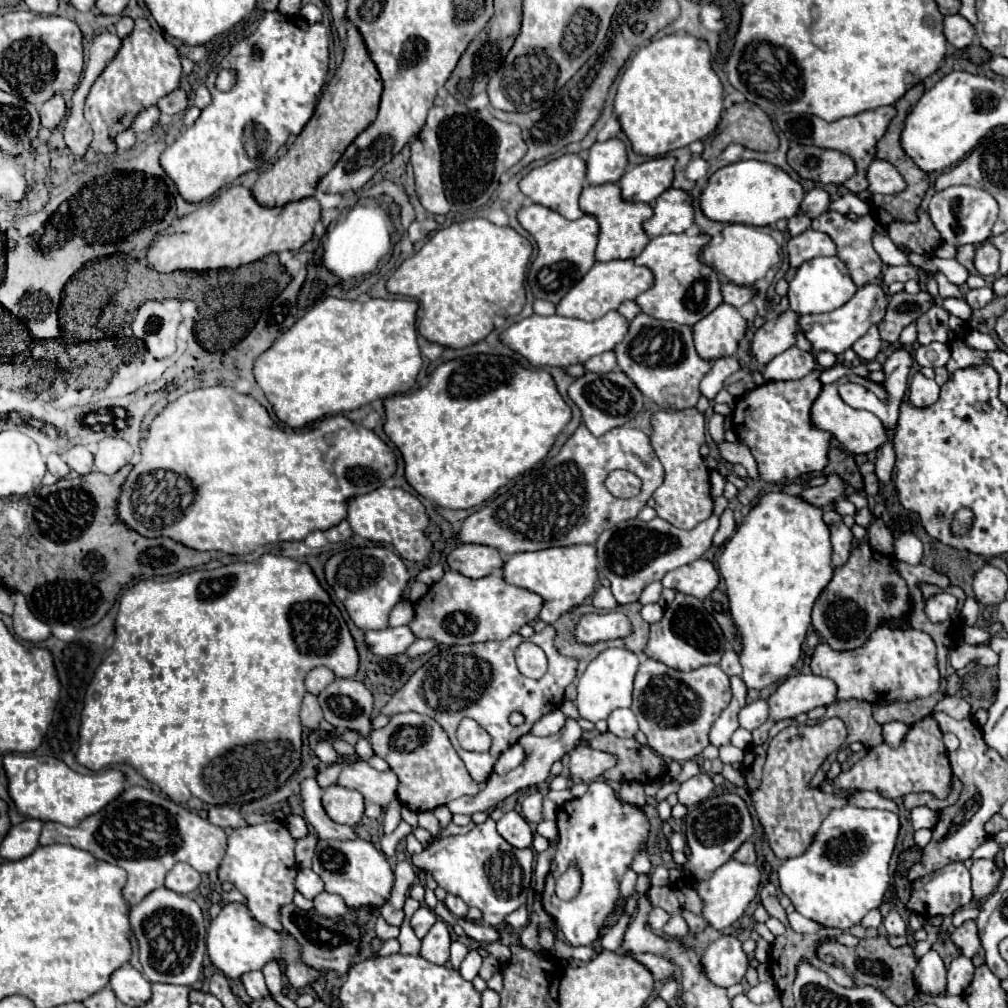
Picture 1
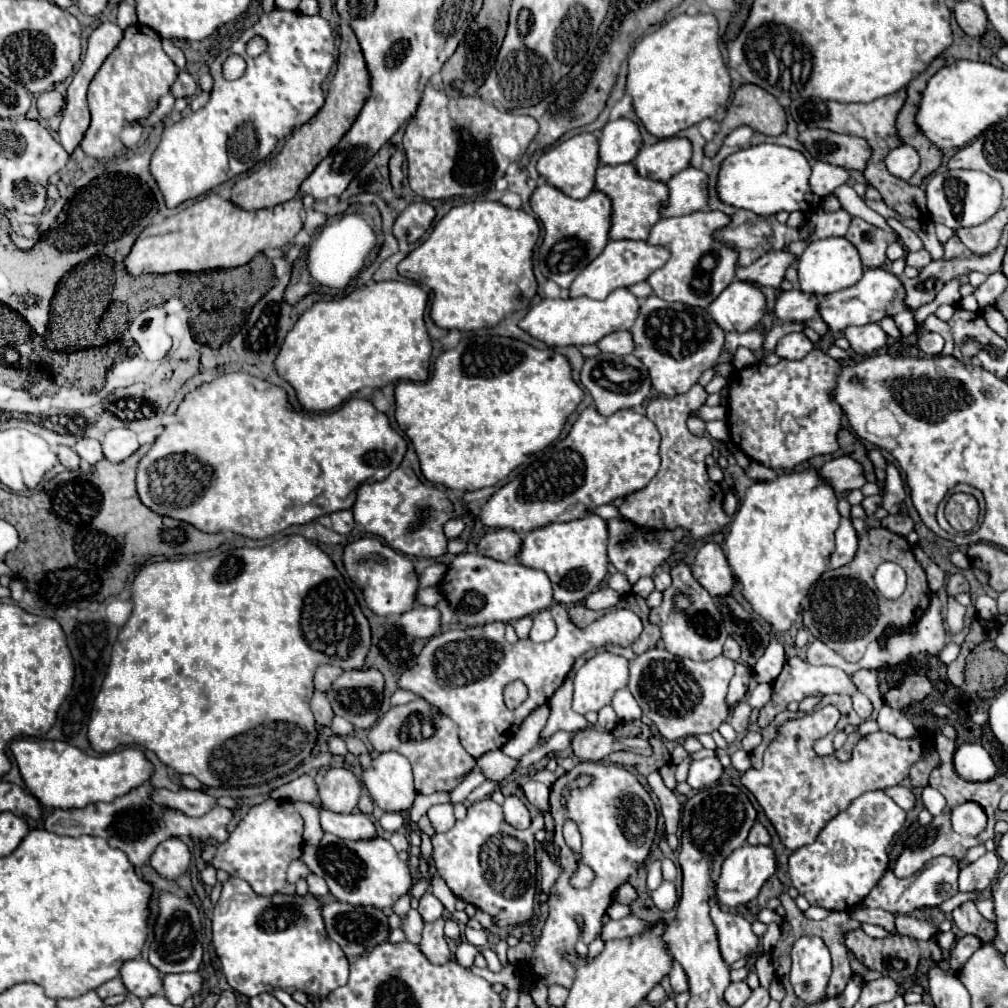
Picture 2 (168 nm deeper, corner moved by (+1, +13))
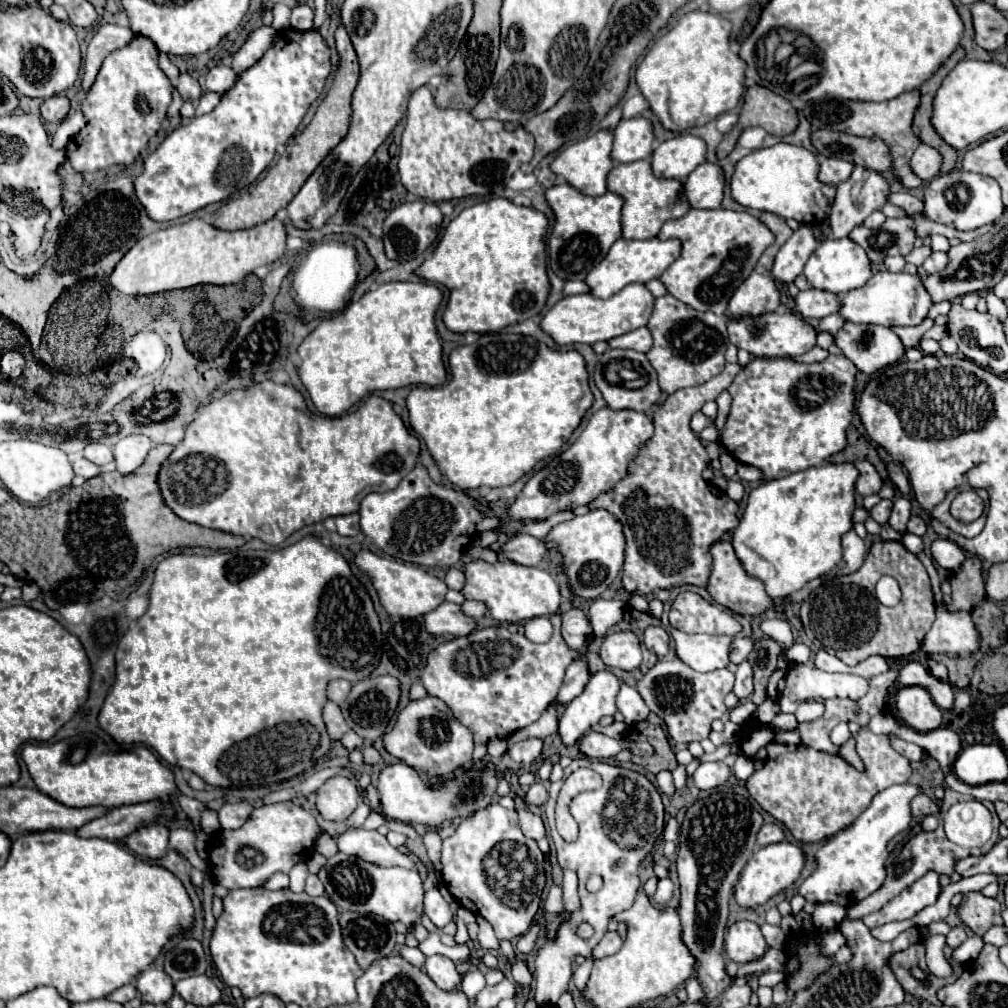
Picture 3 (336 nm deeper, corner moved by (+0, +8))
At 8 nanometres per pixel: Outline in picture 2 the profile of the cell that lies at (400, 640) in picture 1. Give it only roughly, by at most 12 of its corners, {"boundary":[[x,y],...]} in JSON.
{"boundary":[[417,604],[399,616],[399,628],[431,638],[441,630],[441,612]]}

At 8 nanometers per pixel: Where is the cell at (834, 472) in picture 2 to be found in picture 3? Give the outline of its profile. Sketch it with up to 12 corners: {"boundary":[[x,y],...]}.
{"boundary":[[856,461],[856,493],[874,495],[882,487],[882,479],[874,465]]}

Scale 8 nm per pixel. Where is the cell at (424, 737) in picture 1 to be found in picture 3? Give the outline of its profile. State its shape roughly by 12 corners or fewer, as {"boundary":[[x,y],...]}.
{"boundary":[[444,701],[400,711],[384,749],[428,777],[472,761],[472,733]]}

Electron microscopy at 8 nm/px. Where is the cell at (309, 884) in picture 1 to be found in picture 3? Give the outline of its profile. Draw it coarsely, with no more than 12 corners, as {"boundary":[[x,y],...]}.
{"boundary":[[276,873],[266,881],[268,889],[286,889],[288,875]]}

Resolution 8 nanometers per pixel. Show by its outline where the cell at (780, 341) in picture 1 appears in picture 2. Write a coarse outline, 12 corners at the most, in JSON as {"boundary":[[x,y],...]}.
{"boundary":[[783,292],[775,304],[779,322],[807,322],[819,316],[819,296]]}

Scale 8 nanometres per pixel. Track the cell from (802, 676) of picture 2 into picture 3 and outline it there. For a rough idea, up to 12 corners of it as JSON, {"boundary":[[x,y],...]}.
{"boundary":[[794,665],[780,693],[780,713],[804,701],[858,701],[864,677]]}

